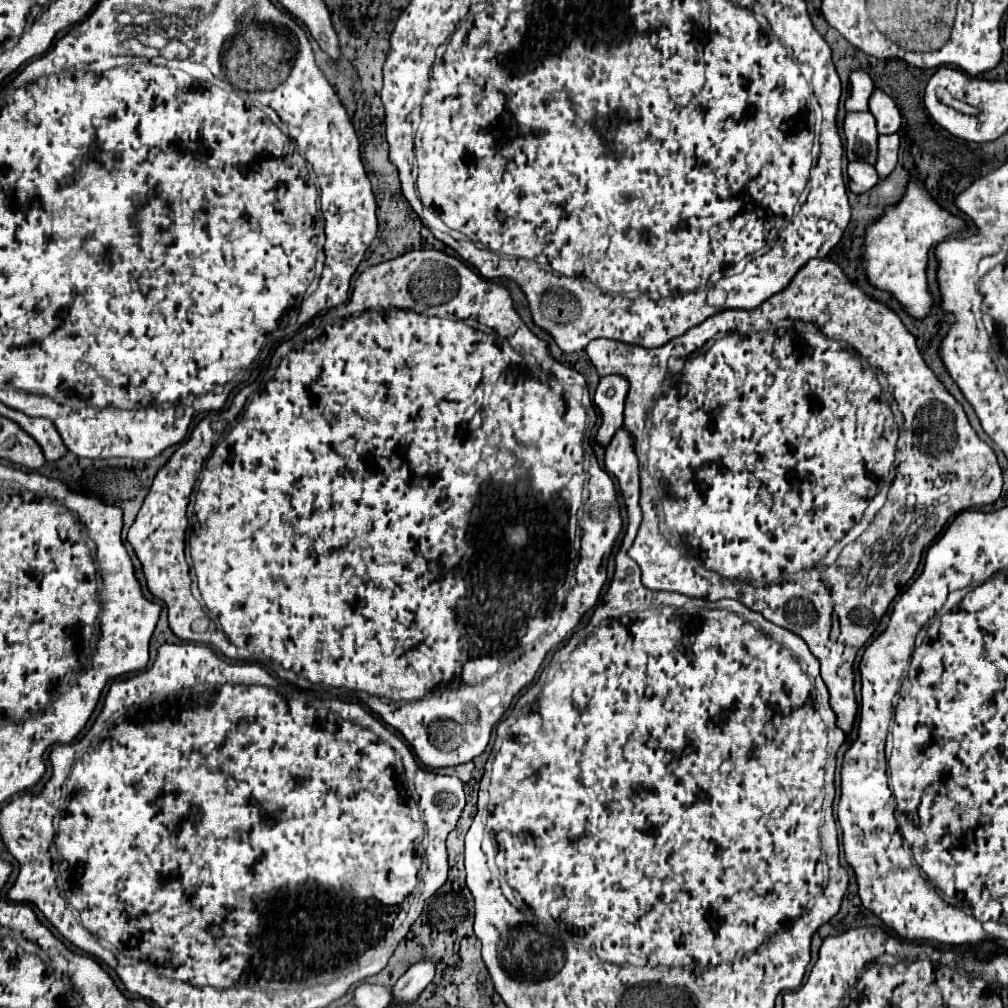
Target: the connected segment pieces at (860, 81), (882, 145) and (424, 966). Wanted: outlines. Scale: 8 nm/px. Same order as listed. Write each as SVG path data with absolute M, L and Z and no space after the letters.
M853 72L851 74L851 90L845 100L845 108L849 112L867 112L869 110L869 98L875 90L873 80L865 72Z
M879 136L879 160L875 164L881 178L887 178L893 168L897 166L897 154L899 154L899 136Z
M431 958L413 964L393 986L393 1004L413 1002L435 976L435 962Z

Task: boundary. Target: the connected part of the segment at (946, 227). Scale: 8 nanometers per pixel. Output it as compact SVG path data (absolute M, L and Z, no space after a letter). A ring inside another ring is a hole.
M911 180L903 200L897 206L887 208L885 216L867 228L863 268L869 282L875 288L889 290L915 318L927 316L933 304L925 276L927 252L931 246L945 240L951 232L963 228L965 224L961 218L945 212L927 192L923 192L923 184L919 184L919 180Z

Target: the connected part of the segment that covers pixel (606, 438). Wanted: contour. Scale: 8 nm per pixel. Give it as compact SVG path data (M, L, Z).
M619 376L601 378L595 390L595 404L601 410L601 426L597 430L595 442L599 446L607 446L615 432L623 426L623 406L627 396L627 380Z

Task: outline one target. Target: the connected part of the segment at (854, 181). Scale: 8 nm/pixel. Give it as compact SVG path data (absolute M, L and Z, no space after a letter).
M851 162L847 174L849 174L849 190L855 194L869 192L875 186L875 182L879 182L875 168L865 162Z

